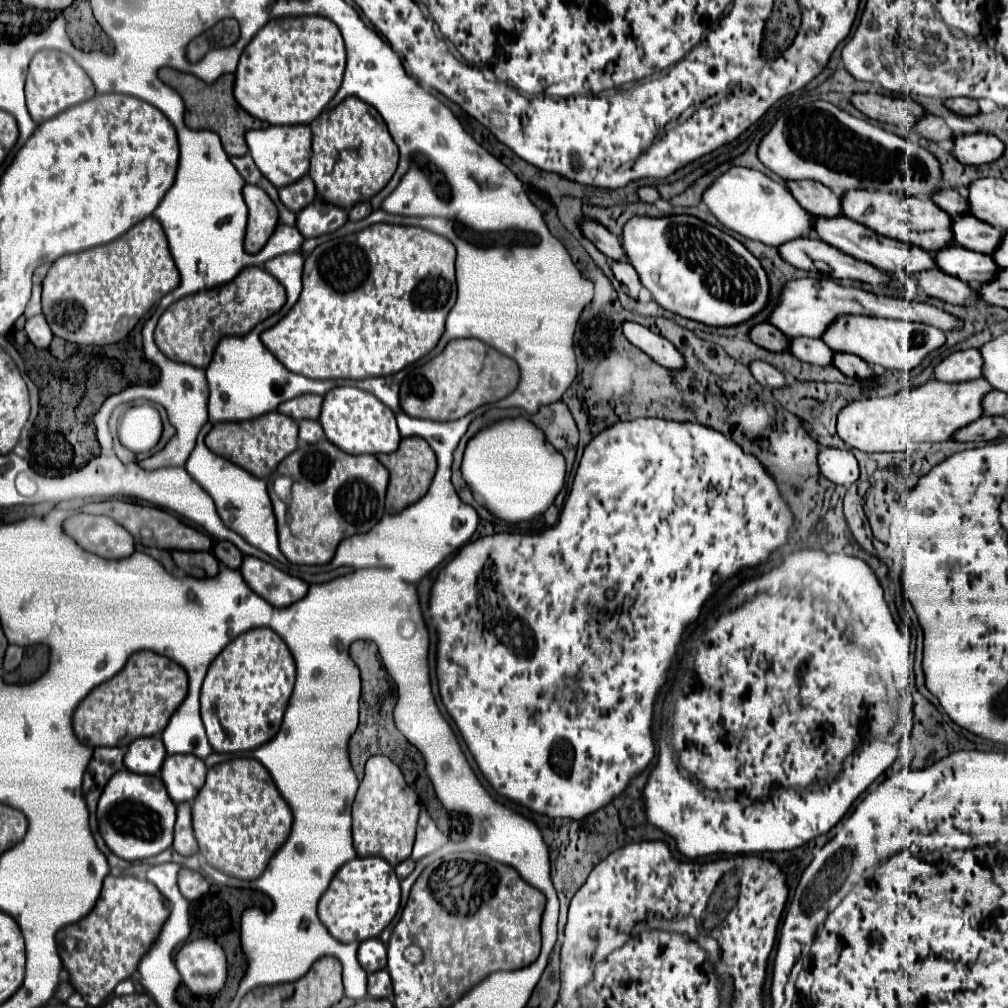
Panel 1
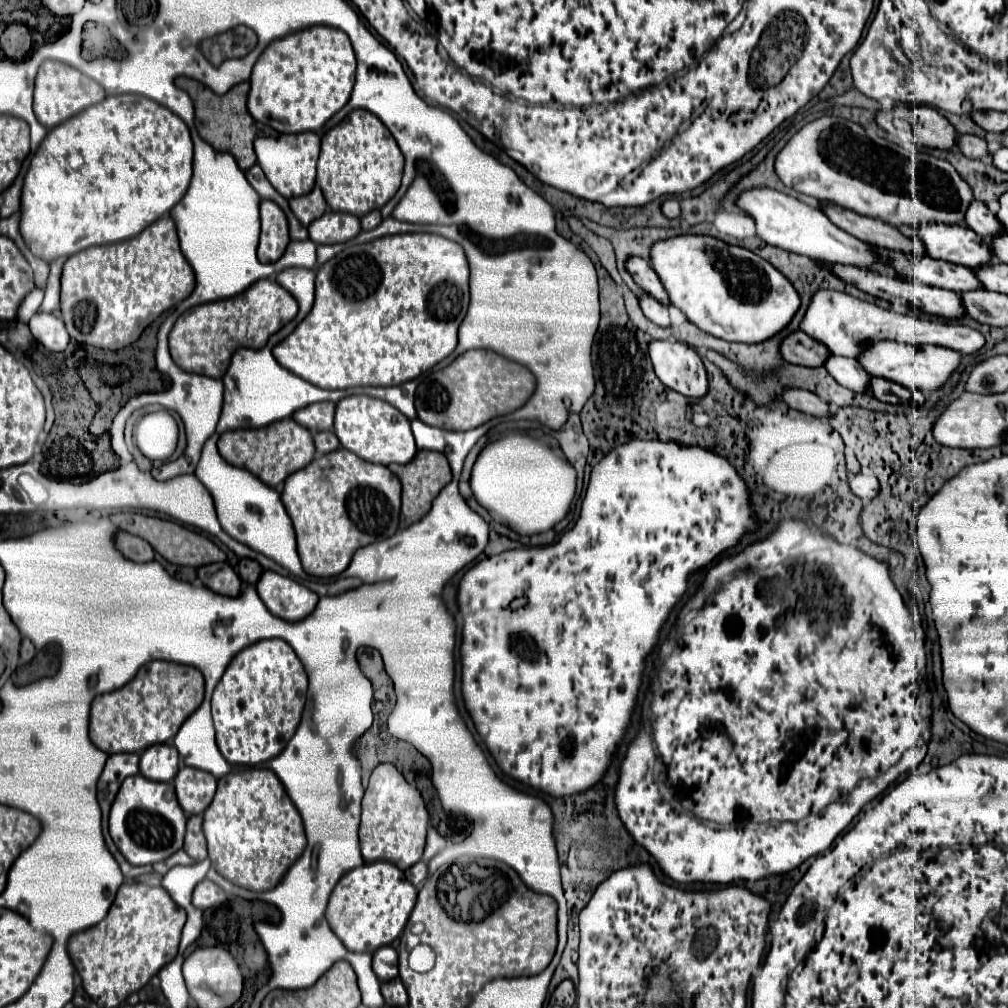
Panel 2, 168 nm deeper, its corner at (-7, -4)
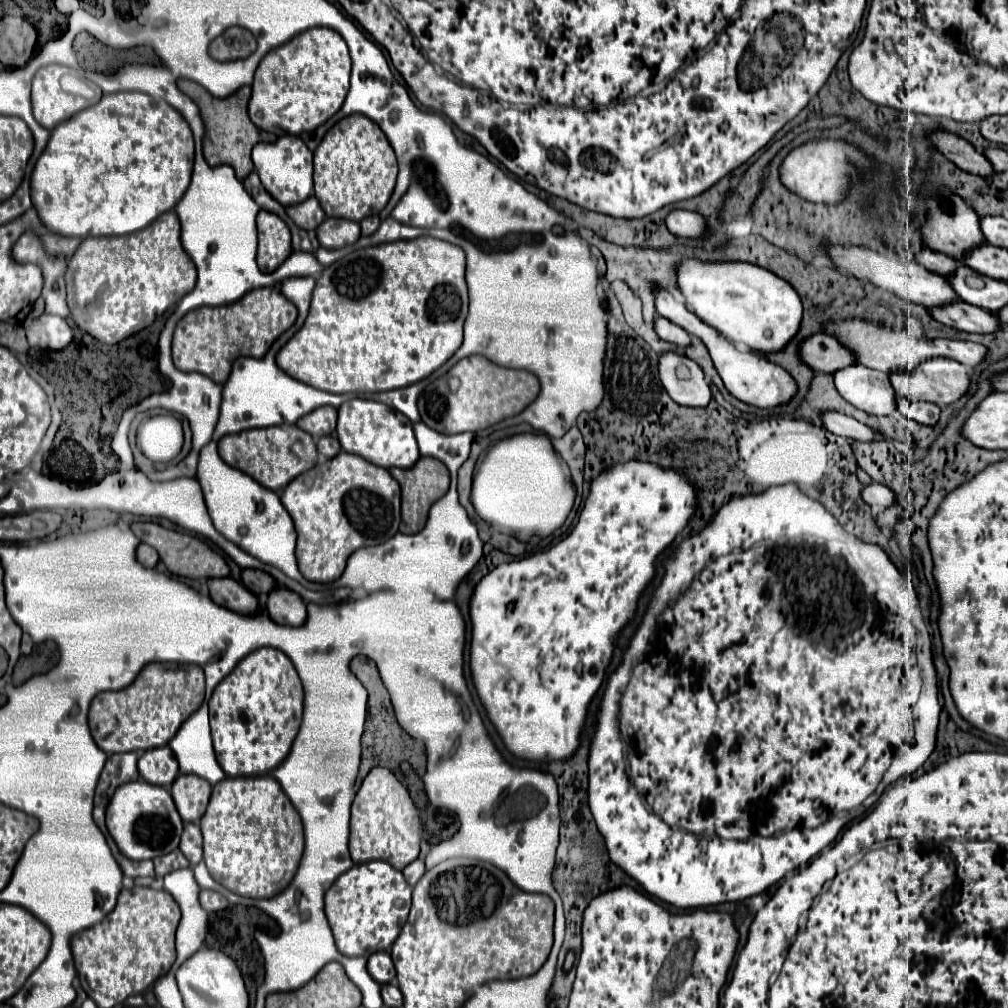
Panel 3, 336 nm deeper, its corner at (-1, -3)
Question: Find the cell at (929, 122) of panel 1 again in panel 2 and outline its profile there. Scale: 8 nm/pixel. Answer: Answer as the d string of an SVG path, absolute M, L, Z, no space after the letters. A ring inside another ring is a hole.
M959 135L959 149L965 157L969 159L983 159L991 157L991 151L987 149L985 139L975 137L975 135Z

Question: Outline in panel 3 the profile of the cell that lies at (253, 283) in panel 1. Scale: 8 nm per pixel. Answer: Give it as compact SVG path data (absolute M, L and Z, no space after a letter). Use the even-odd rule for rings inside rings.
M255 288L251 292L247 292L243 298L239 298L233 304L225 304L225 306L205 306L205 308L197 308L191 310L189 314L185 314L175 328L173 334L173 364L183 370L183 372L199 372L209 376L213 382L223 384L229 378L231 372L231 362L239 356L251 356L251 358L261 358L269 346L275 342L275 338L285 332L297 318L297 308L293 306L293 302L289 302L279 288Z

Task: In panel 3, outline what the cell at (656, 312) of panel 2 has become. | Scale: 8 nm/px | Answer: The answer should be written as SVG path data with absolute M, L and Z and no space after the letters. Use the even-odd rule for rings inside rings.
M655 316L653 320L653 328L657 332L659 338L667 340L667 342L673 342L673 344L681 344L681 346L687 346L691 342L691 336L677 324L673 324L671 320L667 318L661 318L661 316Z

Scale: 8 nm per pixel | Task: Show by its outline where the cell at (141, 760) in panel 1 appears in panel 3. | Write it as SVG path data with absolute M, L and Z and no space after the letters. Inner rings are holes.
M159 746L145 750L137 762L139 776L157 786L169 786L179 776L179 764L169 746Z

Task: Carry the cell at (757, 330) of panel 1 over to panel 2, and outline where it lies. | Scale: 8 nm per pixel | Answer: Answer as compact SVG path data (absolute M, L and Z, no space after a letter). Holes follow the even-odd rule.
M795 331L781 343L781 355L791 365L803 365L803 367L821 367L829 359L827 345L819 343L817 339L811 339L803 331Z

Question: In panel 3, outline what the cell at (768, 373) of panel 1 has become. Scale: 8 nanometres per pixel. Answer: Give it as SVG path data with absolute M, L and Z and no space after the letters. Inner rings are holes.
M835 410L821 412L821 422L829 432L843 436L843 438L851 438L851 440L871 440L873 438L873 432L869 426L857 422L851 416L839 414Z

